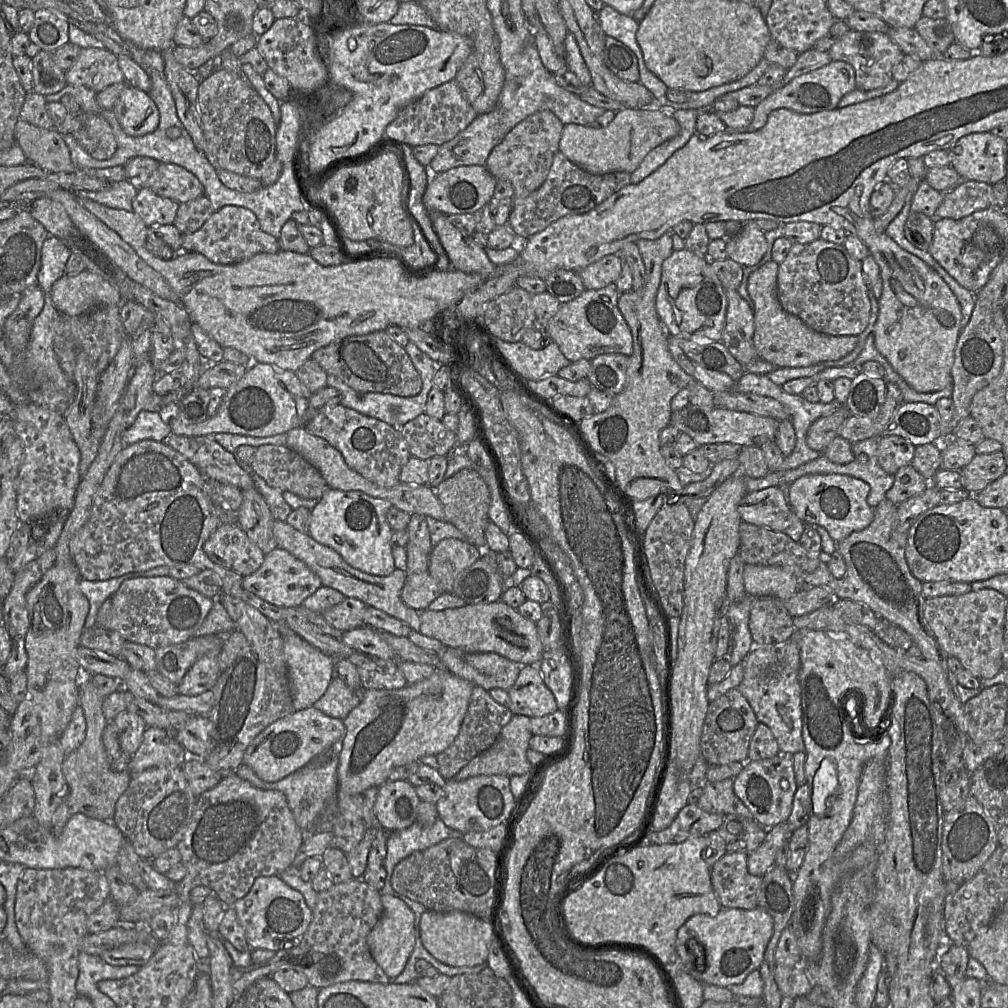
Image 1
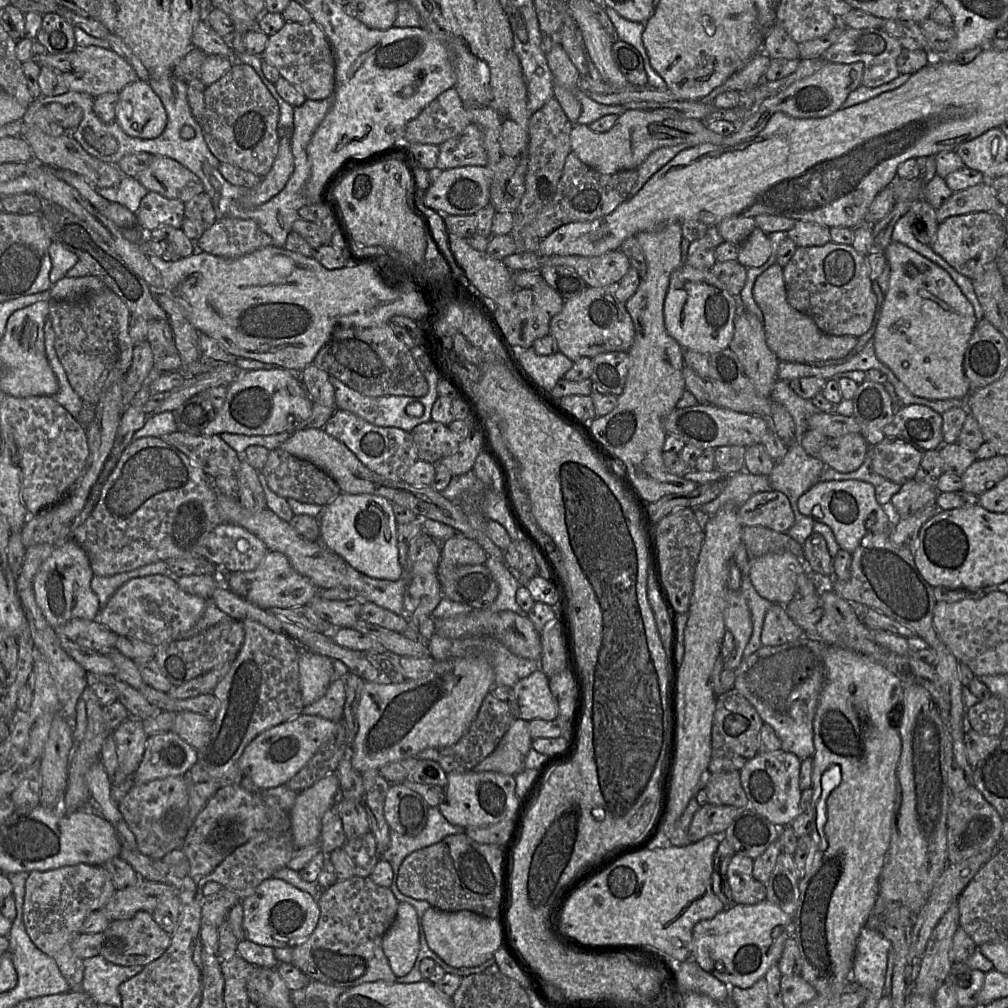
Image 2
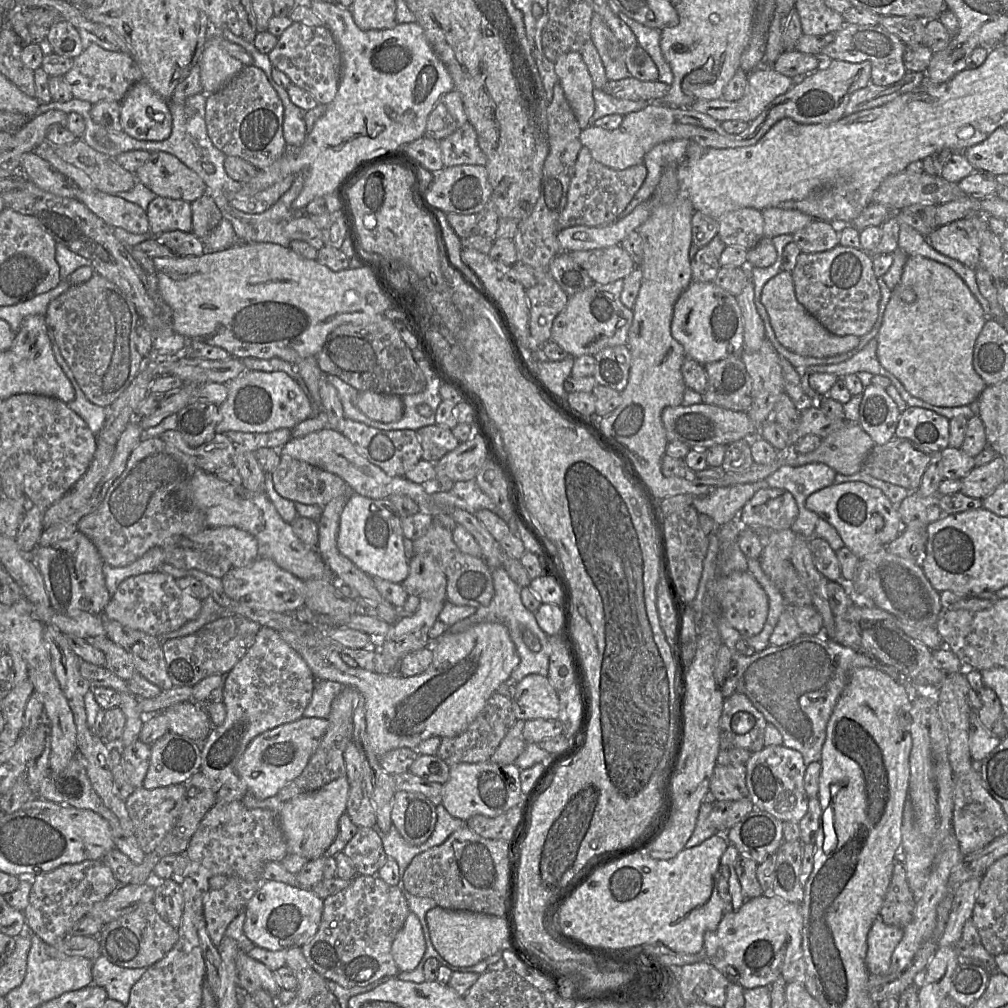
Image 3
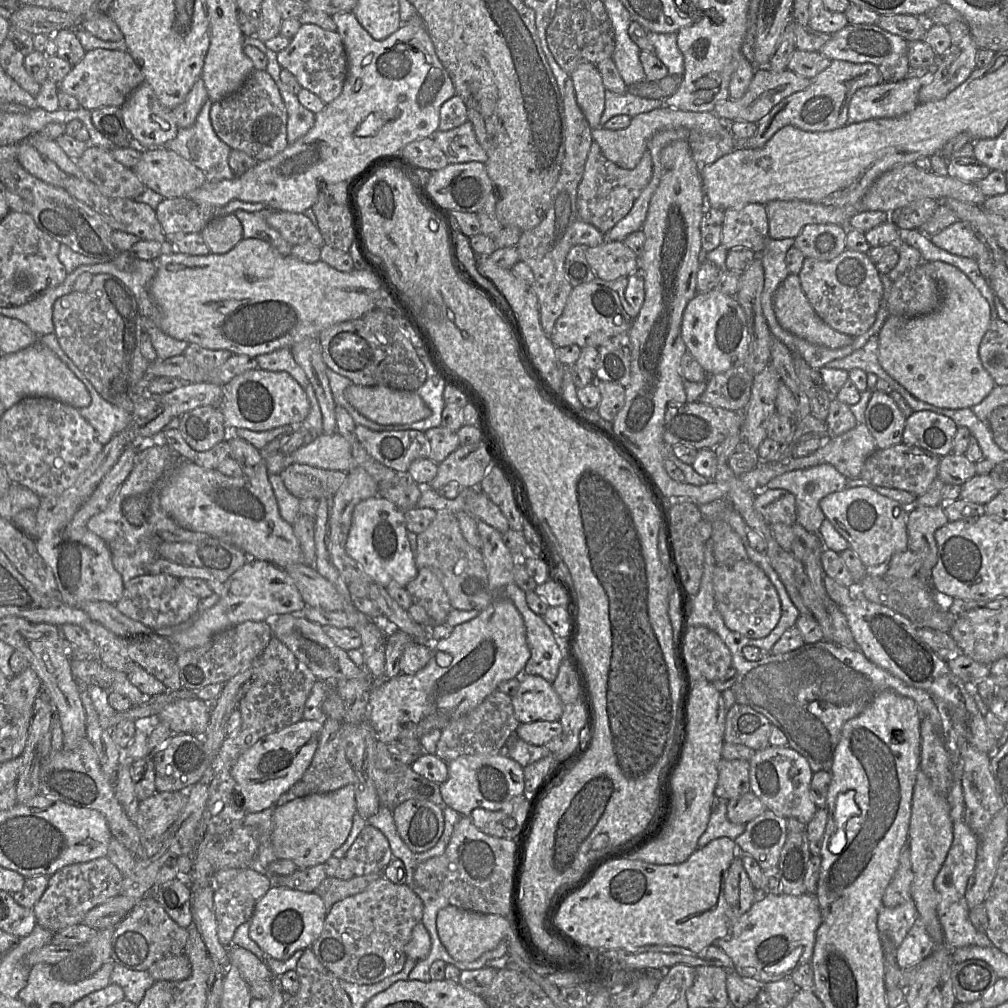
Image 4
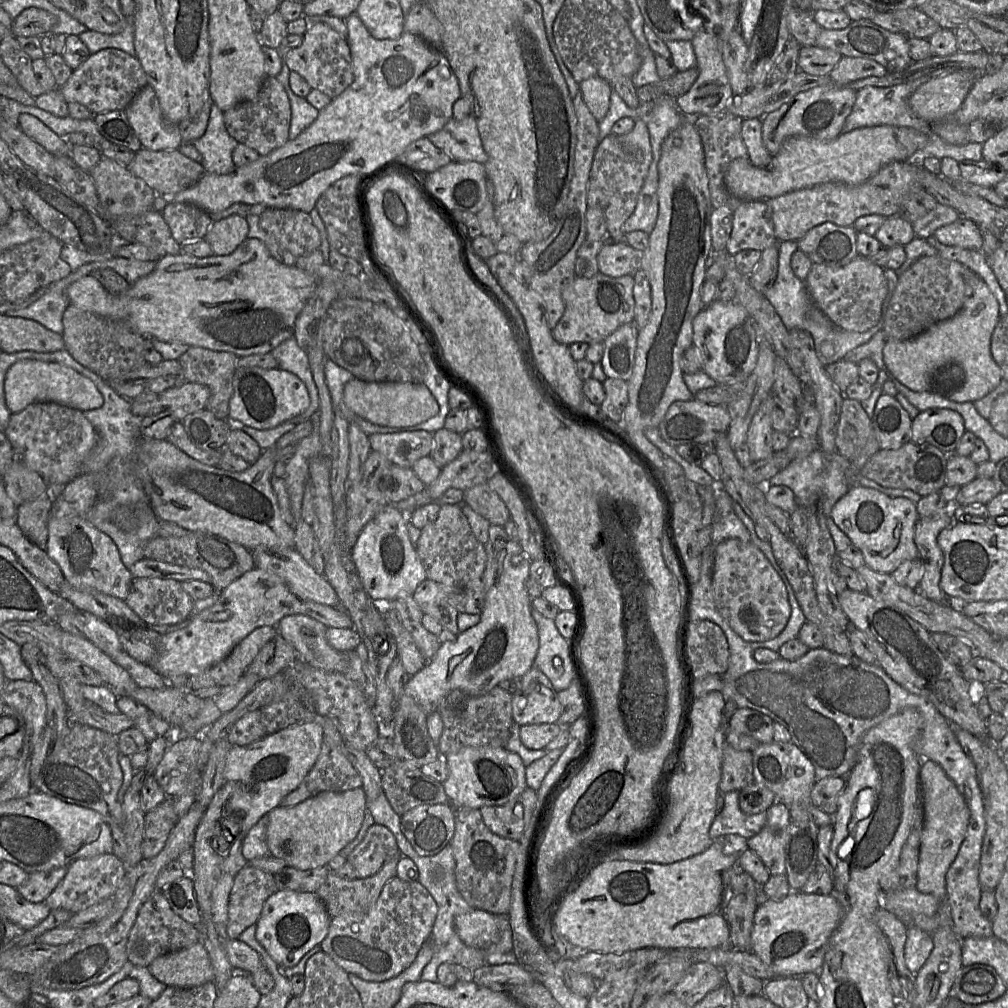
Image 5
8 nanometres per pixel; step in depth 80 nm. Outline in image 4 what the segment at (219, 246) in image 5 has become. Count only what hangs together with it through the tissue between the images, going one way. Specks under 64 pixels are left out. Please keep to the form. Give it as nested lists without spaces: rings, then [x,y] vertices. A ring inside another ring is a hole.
[[[229,214],[207,223],[200,236],[210,253],[221,255],[229,252],[243,239],[243,228],[238,218]]]

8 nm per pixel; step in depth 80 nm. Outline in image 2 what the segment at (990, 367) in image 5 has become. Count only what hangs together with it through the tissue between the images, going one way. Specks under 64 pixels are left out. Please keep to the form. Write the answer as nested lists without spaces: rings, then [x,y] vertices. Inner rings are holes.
[[[892,241],[883,254],[890,277],[873,336],[877,358],[918,397],[965,400],[971,390],[963,360],[978,321],[972,304],[947,271],[908,247]]]

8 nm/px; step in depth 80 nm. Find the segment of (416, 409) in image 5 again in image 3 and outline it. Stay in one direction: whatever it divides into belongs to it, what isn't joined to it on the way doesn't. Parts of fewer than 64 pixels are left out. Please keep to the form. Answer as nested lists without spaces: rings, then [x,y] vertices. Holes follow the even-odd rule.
[[[360,391],[357,406],[370,419],[384,423],[400,419],[404,412],[401,396],[372,391]]]

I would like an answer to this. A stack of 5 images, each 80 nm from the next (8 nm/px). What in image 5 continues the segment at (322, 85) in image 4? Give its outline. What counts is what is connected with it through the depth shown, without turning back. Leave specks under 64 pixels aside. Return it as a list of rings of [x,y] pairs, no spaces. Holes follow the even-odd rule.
[[[321,23],[309,26],[301,45],[287,51],[282,58],[290,71],[299,74],[312,89],[317,89],[332,99],[339,96],[354,80],[352,58],[346,39]]]

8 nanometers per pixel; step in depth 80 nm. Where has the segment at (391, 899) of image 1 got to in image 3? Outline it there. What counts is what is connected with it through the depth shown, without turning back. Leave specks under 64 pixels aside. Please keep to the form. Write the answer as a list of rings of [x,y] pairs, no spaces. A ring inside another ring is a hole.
[[[410,911],[391,946],[391,954],[399,971],[413,970],[422,960],[425,950],[426,943],[420,920]]]

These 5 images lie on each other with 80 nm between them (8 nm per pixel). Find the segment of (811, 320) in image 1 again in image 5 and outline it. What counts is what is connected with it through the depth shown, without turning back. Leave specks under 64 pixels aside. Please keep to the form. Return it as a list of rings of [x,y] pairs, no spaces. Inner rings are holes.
[[[858,255],[849,264],[839,268],[812,263],[804,283],[814,304],[837,327],[863,333],[878,323],[887,293],[887,281],[883,268],[865,257]]]

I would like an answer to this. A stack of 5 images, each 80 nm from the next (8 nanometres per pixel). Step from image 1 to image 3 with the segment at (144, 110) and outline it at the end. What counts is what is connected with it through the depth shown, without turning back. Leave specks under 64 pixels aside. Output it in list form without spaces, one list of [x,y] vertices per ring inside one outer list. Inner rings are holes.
[[[145,81],[134,84],[120,102],[119,119],[122,131],[137,140],[166,140],[172,130],[172,117],[167,100],[156,94]]]

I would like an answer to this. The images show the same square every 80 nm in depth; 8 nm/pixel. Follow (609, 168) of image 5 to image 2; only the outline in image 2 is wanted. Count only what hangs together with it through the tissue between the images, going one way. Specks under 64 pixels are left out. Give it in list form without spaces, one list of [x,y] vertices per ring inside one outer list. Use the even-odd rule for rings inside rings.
[[[571,152],[566,158],[555,200],[550,205],[543,206],[537,213],[532,220],[532,228],[536,235],[545,238],[562,225],[592,221],[606,216],[630,198],[637,179],[637,169],[602,174],[584,164],[574,152]]]

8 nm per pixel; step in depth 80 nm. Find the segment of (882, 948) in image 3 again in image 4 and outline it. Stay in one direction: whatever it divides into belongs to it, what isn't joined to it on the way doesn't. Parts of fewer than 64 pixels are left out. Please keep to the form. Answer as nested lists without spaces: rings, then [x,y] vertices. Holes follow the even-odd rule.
[[[913,899],[907,901],[902,905],[899,905],[893,908],[886,907],[882,904],[880,913],[877,919],[877,927],[878,927],[880,938],[884,947],[884,952],[885,952],[885,943],[892,943],[893,946],[895,946],[896,948],[899,947],[902,944],[904,938],[906,938],[908,931],[911,929],[911,927],[913,926],[913,924],[918,918],[919,918],[919,913]]]

